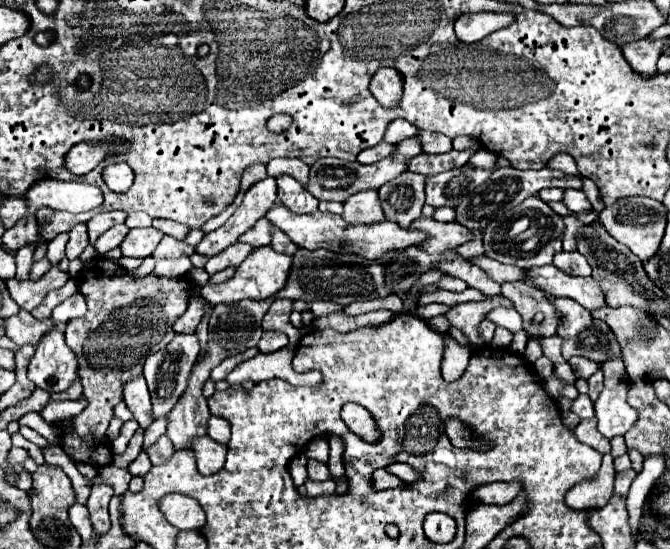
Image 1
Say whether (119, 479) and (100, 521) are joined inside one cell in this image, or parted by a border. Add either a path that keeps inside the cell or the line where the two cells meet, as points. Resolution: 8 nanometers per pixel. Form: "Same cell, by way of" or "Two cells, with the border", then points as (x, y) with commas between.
Two cells, with the border (98, 475), (101, 476), (101, 481), (103, 483), (106, 483), (107, 485), (109, 485), (109, 487), (113, 488), (113, 493), (115, 495)

